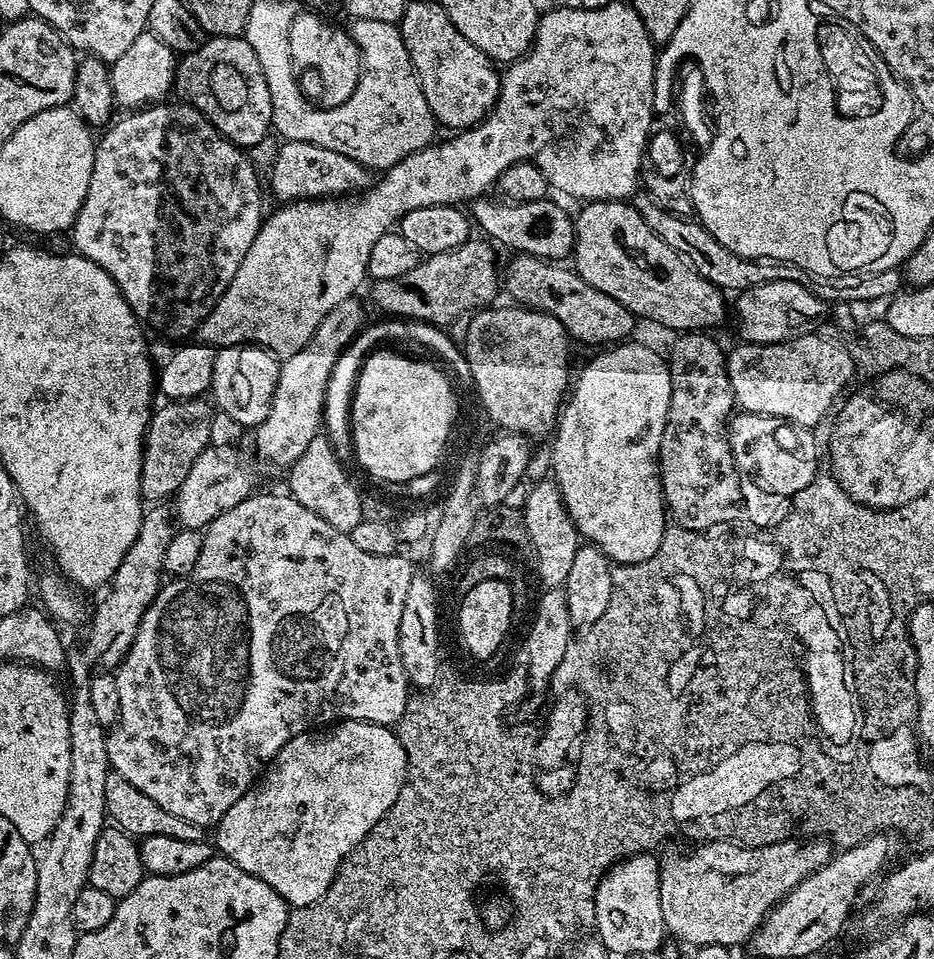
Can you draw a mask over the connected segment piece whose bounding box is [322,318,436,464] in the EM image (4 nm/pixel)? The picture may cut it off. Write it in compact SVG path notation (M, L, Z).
M388 318L381 320L371 326L367 325L357 337L345 348L343 355L340 356L338 362L335 363L334 370L331 372L330 382L327 383L327 393L324 396L324 414L322 424L324 432L331 446L331 455L337 461L348 464L355 457L355 448L352 442L351 432L351 405L352 395L355 392L356 379L363 367L364 361L367 359L369 352L377 347L379 341L388 340L406 340L411 344L419 344L421 340L434 340L436 336L432 336L432 325L423 320L414 320L411 318Z

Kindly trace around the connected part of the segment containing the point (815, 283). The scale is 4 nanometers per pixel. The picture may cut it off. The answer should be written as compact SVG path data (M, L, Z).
M643 195L635 197L634 206L642 214L646 226L650 226L650 230L654 230L654 234L658 234L658 238L662 238L662 242L674 249L694 271L702 274L702 278L706 278L715 288L725 293L739 294L766 282L798 282L819 300L823 300L825 305L853 306L852 304L860 304L863 300L891 301L905 287L906 280L900 268L887 268L881 272L869 271L859 278L849 279L852 280L849 284L839 284L839 279L814 276L794 264L781 264L774 260L748 260L745 256L734 254L734 250L726 250L726 246L722 246L722 242L718 242L718 238L714 238L714 234L706 231L695 219L675 216L658 206L651 195Z

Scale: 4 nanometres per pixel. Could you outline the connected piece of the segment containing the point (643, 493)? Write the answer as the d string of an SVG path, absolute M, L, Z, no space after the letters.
M624 342L611 350L601 351L604 353L601 356L594 357L589 362L588 369L577 380L575 377L574 387L567 397L566 407L560 413L560 419L554 429L554 439L551 441L553 444L552 473L550 473L550 476L558 486L560 497L564 500L564 505L570 514L573 526L575 526L577 533L589 545L599 548L608 557L609 561L615 562L617 565L637 564L643 560L650 559L663 545L664 533L666 531L666 525L664 525L666 505L664 503L664 491L660 488L660 466L658 461L660 458L660 443L662 442L662 434L666 426L670 398L672 397L672 383L670 382L668 366L663 355L659 356L658 353L651 352L650 349L645 348L642 344L630 343Z

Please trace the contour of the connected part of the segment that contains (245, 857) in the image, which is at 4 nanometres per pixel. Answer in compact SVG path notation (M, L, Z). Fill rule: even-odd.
M341 720L331 726L321 727L319 730L305 730L292 736L278 750L278 754L272 759L271 764L264 769L257 783L249 788L248 792L234 806L226 810L226 814L215 825L216 840L215 847L221 857L232 860L254 878L266 882L278 895L284 899L284 903L292 908L305 908L316 900L324 899L324 892L333 887L338 876L338 869L347 856L351 856L354 849L368 836L373 828L390 810L390 806L398 798L400 786L404 783L406 771L406 757L404 755L404 744L395 736L391 727L382 724L367 724L361 720Z

